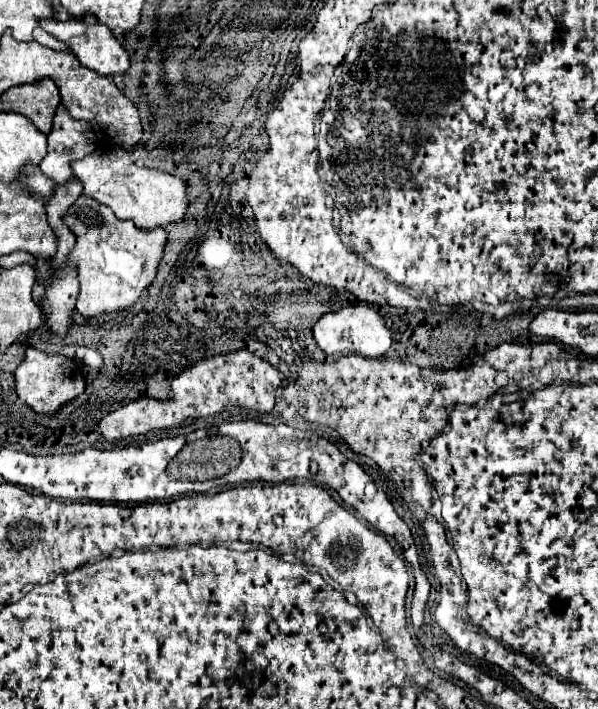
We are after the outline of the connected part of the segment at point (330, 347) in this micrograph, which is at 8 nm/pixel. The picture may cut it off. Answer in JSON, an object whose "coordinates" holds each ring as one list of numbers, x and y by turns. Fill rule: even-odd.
{"coordinates":[[348,306,338,312,324,314,314,324,314,340,324,354,360,354,366,358,380,358,392,344,392,334,384,326,378,310,372,306]]}

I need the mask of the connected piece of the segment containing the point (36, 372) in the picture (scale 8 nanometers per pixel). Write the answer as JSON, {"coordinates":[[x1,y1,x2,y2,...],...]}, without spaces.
{"coordinates":[[34,346,26,348,26,356,14,372,16,376,16,394,22,402,32,406,40,414,54,414,62,404,70,402,84,392,84,380,80,364,62,354,48,354]]}

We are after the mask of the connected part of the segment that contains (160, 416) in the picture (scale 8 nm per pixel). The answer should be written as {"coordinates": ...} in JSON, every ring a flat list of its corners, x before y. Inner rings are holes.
{"coordinates":[[248,350,212,356,208,360,194,364,192,368,184,370,180,376,172,380,170,400,160,402,160,400,140,398,128,406,122,406,98,422,98,432,106,440,112,440,112,438,126,438,132,434,146,434,150,430,170,428,186,418,206,418,216,412,232,410,232,408,268,413,274,408,276,390,288,384,284,380,286,376,278,368,274,368,272,364,254,356]]}

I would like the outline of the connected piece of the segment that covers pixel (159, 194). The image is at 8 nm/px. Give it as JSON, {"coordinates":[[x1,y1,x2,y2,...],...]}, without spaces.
{"coordinates":[[110,146,110,152,94,150,82,160,72,162,70,168,78,182,82,182,86,196,108,206,116,214,116,218,132,220,138,228,152,230,184,218,188,202,186,184,172,174,136,166,124,148]]}

